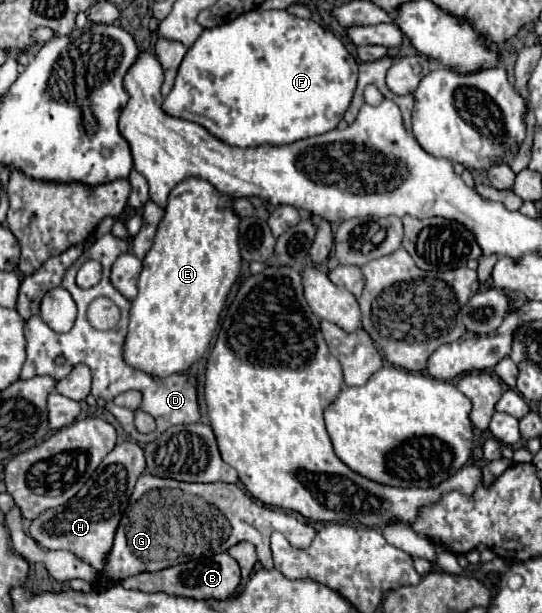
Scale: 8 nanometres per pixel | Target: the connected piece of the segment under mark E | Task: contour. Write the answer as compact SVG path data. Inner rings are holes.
M190 177L172 189L154 245L142 261L144 267L138 279L138 295L130 303L130 325L122 351L124 361L132 369L164 379L174 373L186 373L190 365L206 353L228 291L240 275L238 223L240 217L232 213L232 199L218 193L208 181Z

